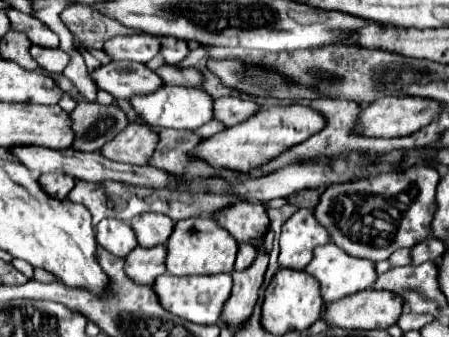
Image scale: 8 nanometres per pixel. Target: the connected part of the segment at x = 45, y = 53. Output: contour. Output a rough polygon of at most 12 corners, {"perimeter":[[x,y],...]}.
{"perimeter":[[41,49],[37,63],[61,73],[69,57],[61,49]]}

